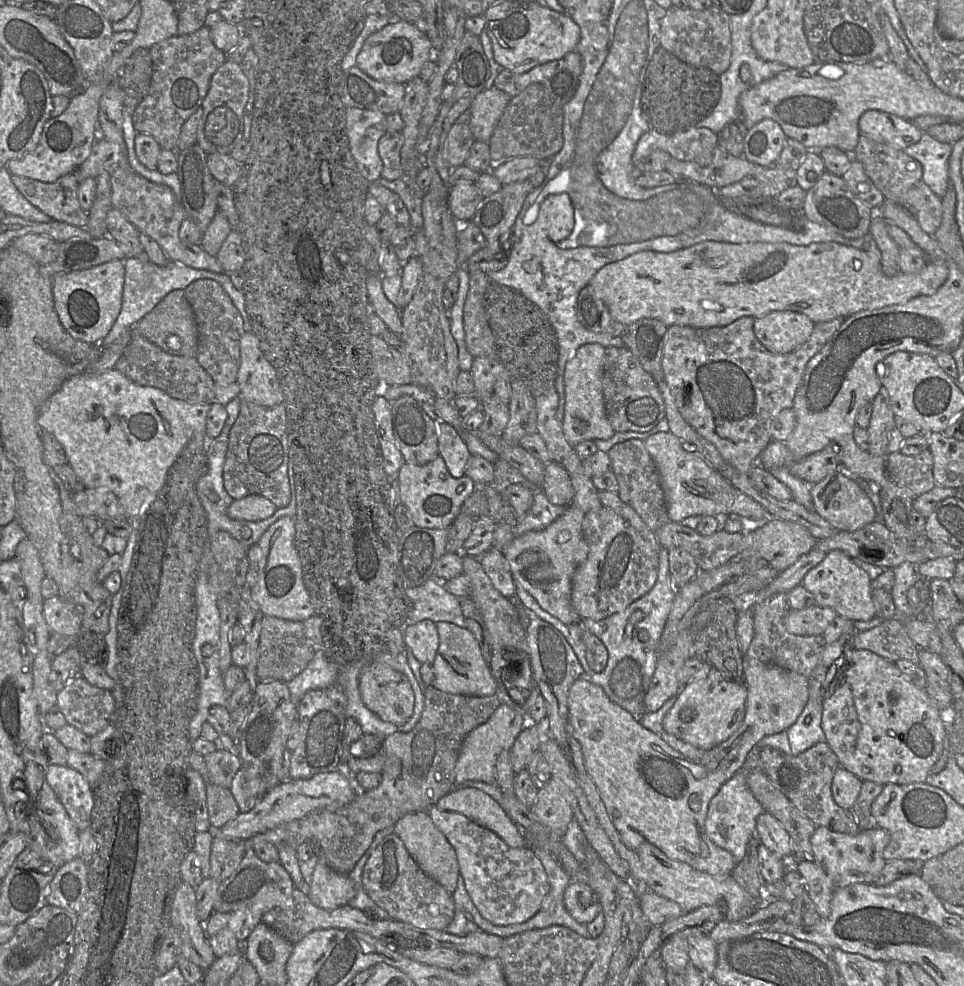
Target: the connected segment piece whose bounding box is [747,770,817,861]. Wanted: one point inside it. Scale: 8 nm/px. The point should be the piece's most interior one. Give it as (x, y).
(800, 828)

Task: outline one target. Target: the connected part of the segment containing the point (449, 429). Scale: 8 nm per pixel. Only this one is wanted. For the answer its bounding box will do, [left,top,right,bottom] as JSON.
[436,420,471,478]

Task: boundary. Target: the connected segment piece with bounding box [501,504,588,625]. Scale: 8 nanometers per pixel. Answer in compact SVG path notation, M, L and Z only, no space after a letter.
M569 504L566 506L563 514L545 529L529 531L515 536L501 551L509 563L515 583L519 583L532 595L542 609L567 625L578 623L580 620L571 603L571 587L576 569L586 560L588 555L588 546L584 540L582 531L584 516L585 513L583 511Z

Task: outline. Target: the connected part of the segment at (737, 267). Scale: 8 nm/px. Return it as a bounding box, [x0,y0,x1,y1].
[588,241,947,328]

